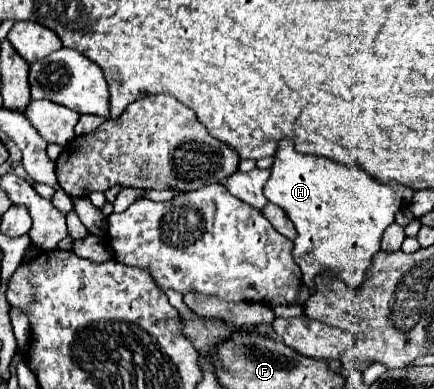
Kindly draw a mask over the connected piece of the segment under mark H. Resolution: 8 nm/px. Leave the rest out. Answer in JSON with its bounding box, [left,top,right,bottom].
[263,140,415,295]

